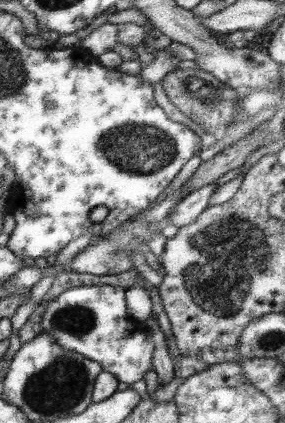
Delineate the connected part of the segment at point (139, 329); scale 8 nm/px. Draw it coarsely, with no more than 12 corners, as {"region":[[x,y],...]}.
{"region":[[74,286],[41,328],[132,385],[154,366],[125,288]]}

